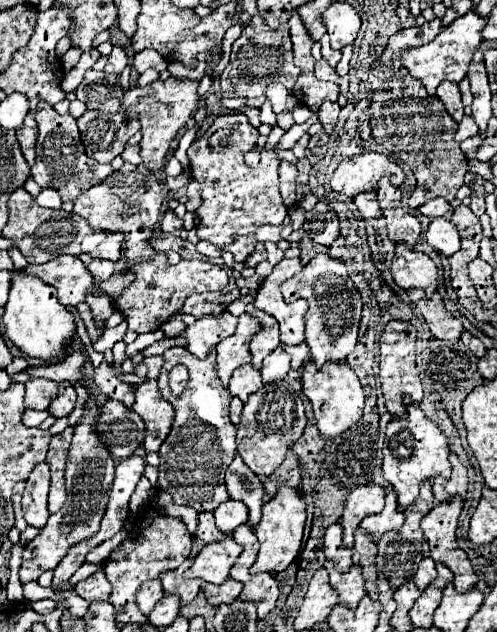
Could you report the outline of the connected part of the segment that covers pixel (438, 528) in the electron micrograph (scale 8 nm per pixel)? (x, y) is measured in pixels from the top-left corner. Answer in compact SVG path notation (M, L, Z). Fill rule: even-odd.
M454 497L454 499L448 499L444 503L434 505L434 509L422 519L422 531L424 531L424 537L426 537L428 545L430 545L430 557L436 563L442 563L448 569L452 569L452 573L454 573L452 583L454 583L456 591L470 591L476 585L478 575L474 573L472 563L466 557L466 553L456 545L456 525L458 525L460 511L462 511L462 499L460 497Z

